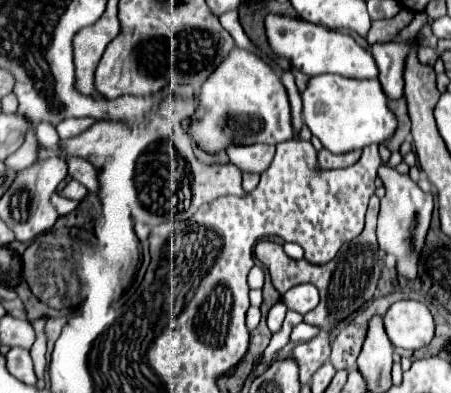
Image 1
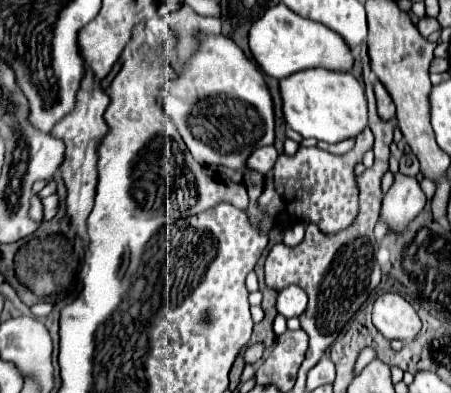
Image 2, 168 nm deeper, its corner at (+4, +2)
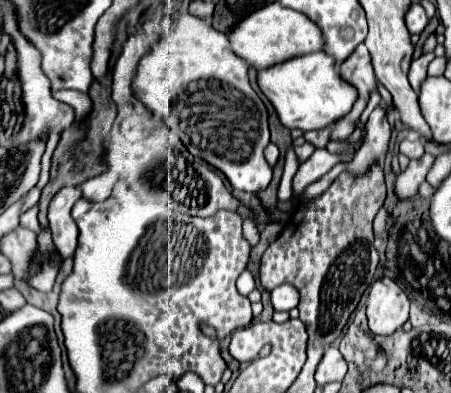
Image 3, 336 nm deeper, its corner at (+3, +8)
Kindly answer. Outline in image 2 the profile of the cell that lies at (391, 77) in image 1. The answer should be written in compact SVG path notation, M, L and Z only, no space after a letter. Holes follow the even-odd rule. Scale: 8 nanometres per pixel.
M375 82L373 90L375 90L375 98L377 98L377 114L379 114L379 118L383 118L383 122L395 118L395 104L393 104L391 96L387 94L385 86L381 86L381 82Z

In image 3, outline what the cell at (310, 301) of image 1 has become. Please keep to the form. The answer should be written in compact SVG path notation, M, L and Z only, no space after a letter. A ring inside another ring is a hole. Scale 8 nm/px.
M282 284L282 286L274 288L270 294L272 294L272 306L276 310L286 310L288 312L288 310L296 308L298 302L300 302L298 290L294 286L290 286L290 284Z

